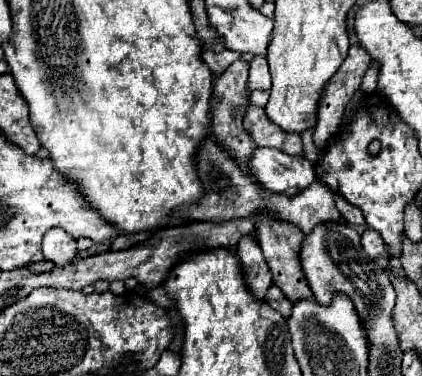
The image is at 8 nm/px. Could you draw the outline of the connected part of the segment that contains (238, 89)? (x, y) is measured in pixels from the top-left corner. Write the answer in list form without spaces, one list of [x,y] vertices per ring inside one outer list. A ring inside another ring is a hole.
[[[236,60],[222,74],[216,76],[210,110],[212,110],[212,136],[216,138],[216,142],[220,142],[220,146],[224,146],[224,150],[228,150],[228,154],[232,154],[234,162],[240,164],[240,170],[252,178],[252,174],[248,172],[248,158],[254,154],[256,144],[254,144],[250,132],[244,128],[244,114],[250,106],[248,70],[250,70],[248,62]]]

